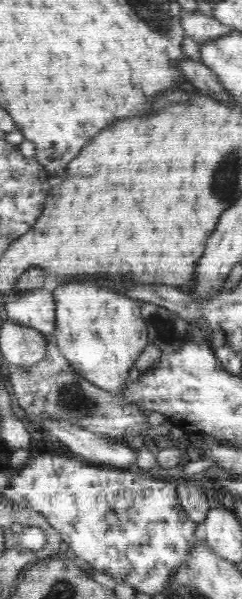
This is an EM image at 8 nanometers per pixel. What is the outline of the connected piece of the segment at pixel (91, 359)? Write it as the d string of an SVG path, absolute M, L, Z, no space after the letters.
M70 283L60 285L52 292L56 304L56 328L51 337L55 339L60 351L70 362L72 369L90 383L96 384L100 389L121 393L128 383L128 371L139 358L140 352L150 341L145 322L140 317L140 307L136 301L114 293L106 287L92 287L84 283Z

